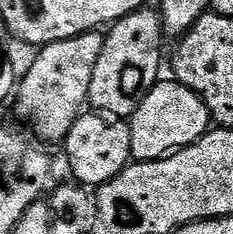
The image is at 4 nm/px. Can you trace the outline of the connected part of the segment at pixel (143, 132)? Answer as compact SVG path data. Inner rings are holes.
M162 79L145 95L143 102L129 120L133 160L164 160L180 148L191 146L200 140L211 128L211 117L207 106L187 86L178 84L176 79Z

